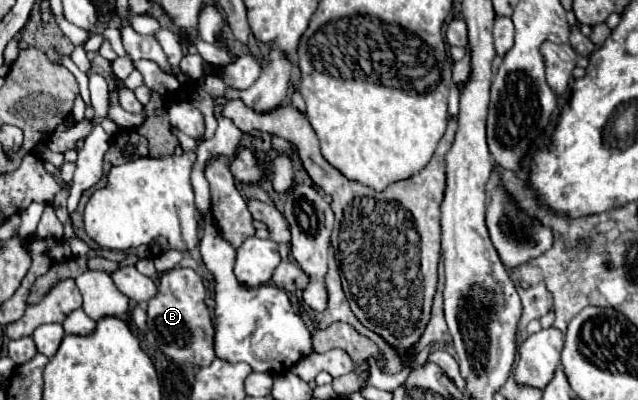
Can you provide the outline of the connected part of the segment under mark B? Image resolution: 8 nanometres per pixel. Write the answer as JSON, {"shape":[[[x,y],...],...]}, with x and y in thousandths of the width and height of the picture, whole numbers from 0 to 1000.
{"shape":[[[270,673],[251,688],[248,738],[232,753],[232,823],[248,853],[251,878],[270,908],[301,908],[326,918],[335,898],[335,813],[329,778],[320,758],[323,718],[304,673]]]}

